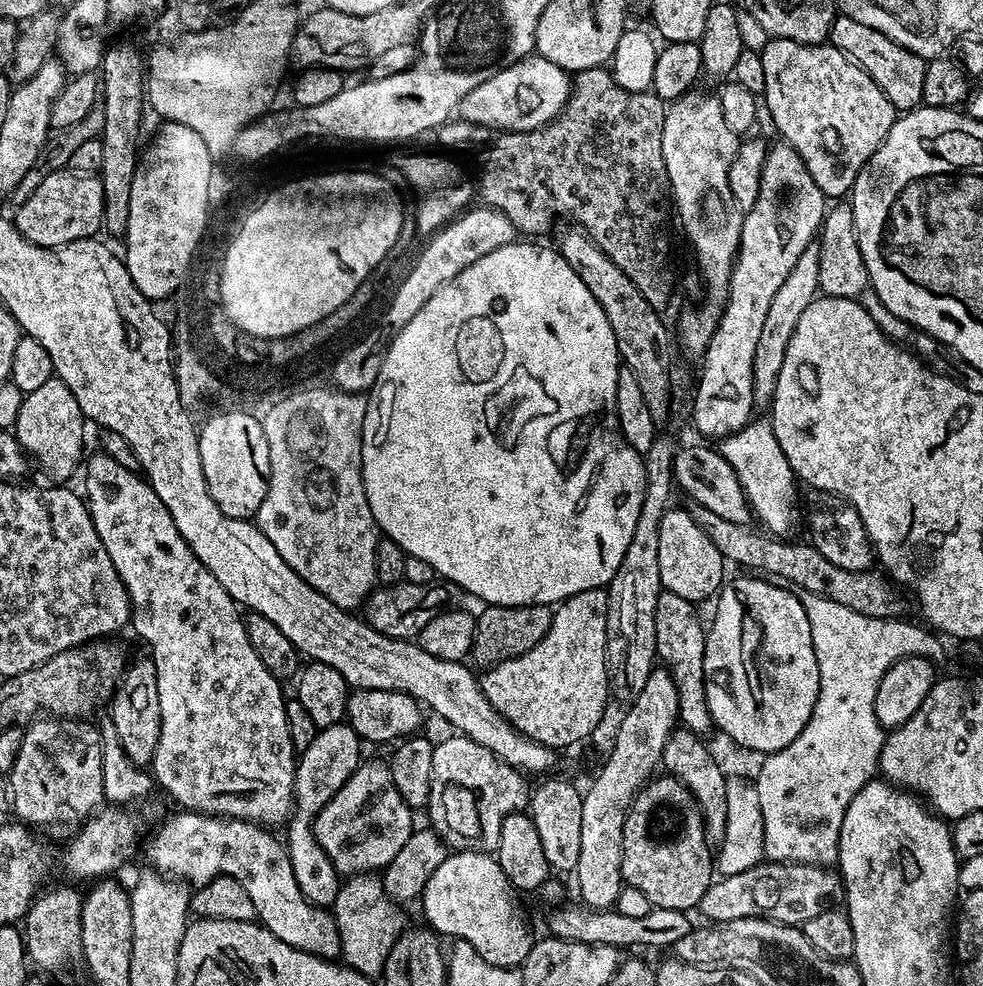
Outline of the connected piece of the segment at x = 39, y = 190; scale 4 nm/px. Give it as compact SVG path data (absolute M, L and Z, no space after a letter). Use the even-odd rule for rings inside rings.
M61 170L43 175L36 189L20 204L14 220L23 236L31 237L28 224L48 224L47 247L57 248L75 240L86 240L97 235L104 223L103 182L99 175Z

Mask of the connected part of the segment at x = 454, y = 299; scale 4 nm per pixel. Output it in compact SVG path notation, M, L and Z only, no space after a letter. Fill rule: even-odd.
M513 242L478 258L462 274L458 274L450 282L446 282L437 290L430 302L418 310L418 314L408 316L405 319L405 328L397 331L383 353L381 369L375 387L371 389L367 397L368 409L364 419L364 429L362 430L362 478L364 479L364 489L366 498L370 502L370 510L376 519L376 527L387 539L393 540L395 544L409 556L417 556L423 562L428 562L436 572L437 577L443 578L449 584L456 584L465 593L477 596L480 600L485 600L485 605L505 604L506 606L518 606L519 604L547 604L555 605L563 602L568 597L578 594L582 590L591 588L604 588L611 585L616 576L618 566L626 554L626 546L630 546L630 538L634 538L634 526L638 522L638 514L642 510L642 498L646 490L646 470L644 469L644 458L641 453L636 452L622 438L618 418L616 417L616 383L618 374L622 367L622 361L618 346L615 344L614 331L607 322L606 314L603 313L602 306L595 300L594 295L586 288L582 278L571 269L570 263L560 255L555 247L543 248L540 242L524 242L520 244Z

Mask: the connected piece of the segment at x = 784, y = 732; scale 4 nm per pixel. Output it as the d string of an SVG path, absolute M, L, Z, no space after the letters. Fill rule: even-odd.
M752 574L729 579L715 597L716 617L704 641L704 689L713 725L730 739L759 754L781 752L806 726L818 698L818 658L810 634L810 622L799 595L779 583L767 584Z

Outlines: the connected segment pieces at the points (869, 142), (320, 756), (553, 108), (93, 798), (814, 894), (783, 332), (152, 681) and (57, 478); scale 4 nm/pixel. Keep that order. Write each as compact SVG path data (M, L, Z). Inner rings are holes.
M769 39L768 45L759 52L762 58L762 67L766 73L766 86L762 93L762 104L768 107L768 112L772 115L772 124L781 132L783 143L788 144L802 158L802 162L806 166L806 170L810 170L810 178L814 178L814 182L818 182L818 190L824 192L828 198L844 198L851 193L854 182L858 178L858 174L864 168L864 164L869 158L876 153L878 146L886 138L886 134L892 128L892 123L896 120L898 110L890 102L890 98L886 98L886 94L882 94L882 90L874 82L874 78L870 78L870 74L866 74L866 70L860 67L855 60L839 52L838 49L832 47L831 43L822 44L799 44L796 41Z
M346 722L319 729L310 746L299 755L295 772L295 790L293 792L293 812L286 824L284 844L288 850L291 868L298 880L299 889L305 899L317 907L335 905L342 878L330 862L329 856L321 848L315 834L318 814L359 768L362 741L352 726Z
M525 56L510 68L501 68L487 82L478 86L466 98L462 98L458 109L459 119L506 132L525 132L543 128L564 109L570 91L570 76L564 69L554 66L546 58Z
M44 714L24 728L22 750L18 750L18 758L14 758L12 771L6 776L12 787L12 808L16 811L17 821L37 829L44 828L47 824L75 825L105 803L102 732L99 727L95 728L88 723L92 722L84 718L61 718L55 714Z
M761 862L742 870L738 874L720 876L713 879L712 885L702 894L698 912L705 916L705 921L721 924L734 922L734 918L759 916L761 920L777 920L780 924L802 926L810 918L822 914L825 908L835 905L842 892L842 880L831 867L818 864L785 864L783 862Z
M819 243L808 244L806 250L802 250L802 255L798 257L798 262L794 262L794 270L790 270L790 274L786 274L786 282L782 282L782 286L778 286L778 294L774 294L774 298L770 302L770 311L766 313L766 322L762 325L758 347L754 350L752 386L753 402L757 409L771 409L772 399L778 386L778 374L782 370L782 361L786 359L786 346L790 346L794 326L798 326L798 318L802 318L802 310L806 310L806 306L810 306L820 292L819 261Z
M150 658L136 660L124 669L122 683L117 687L111 701L110 723L116 730L118 742L128 757L141 766L151 765L154 750L158 746L160 733L160 711L158 710L158 674Z
M53 374L37 390L25 395L14 425L16 440L27 455L36 458L43 472L54 484L66 484L76 472L84 446L86 418L73 392L59 376Z

